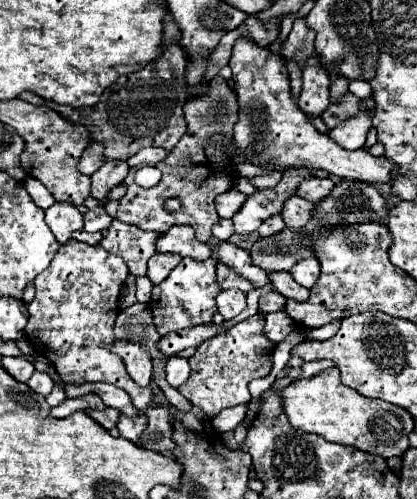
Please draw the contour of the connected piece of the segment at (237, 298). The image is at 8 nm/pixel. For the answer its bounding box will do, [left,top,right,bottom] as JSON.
[216,290,246,320]

